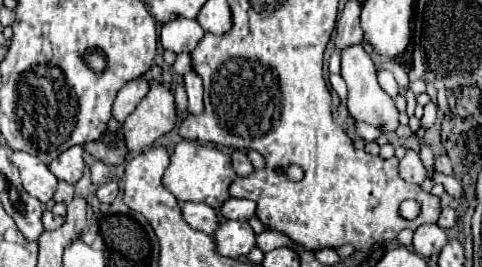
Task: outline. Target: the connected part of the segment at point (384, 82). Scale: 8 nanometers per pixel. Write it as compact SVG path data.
M380 71L378 73L378 83L380 87L390 95L390 97L396 97L398 95L398 85L394 81L394 75L390 71Z

